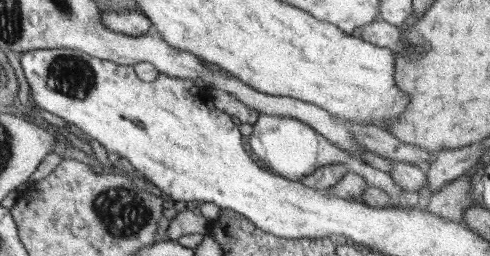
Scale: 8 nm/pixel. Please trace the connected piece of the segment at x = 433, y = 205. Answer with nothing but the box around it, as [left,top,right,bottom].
[419,172,471,222]

